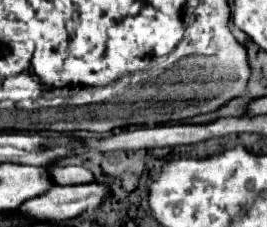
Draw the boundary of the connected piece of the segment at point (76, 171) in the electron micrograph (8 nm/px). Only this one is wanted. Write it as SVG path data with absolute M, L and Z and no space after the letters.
M52 166L52 178L58 184L88 184L92 180L92 172L84 166Z

